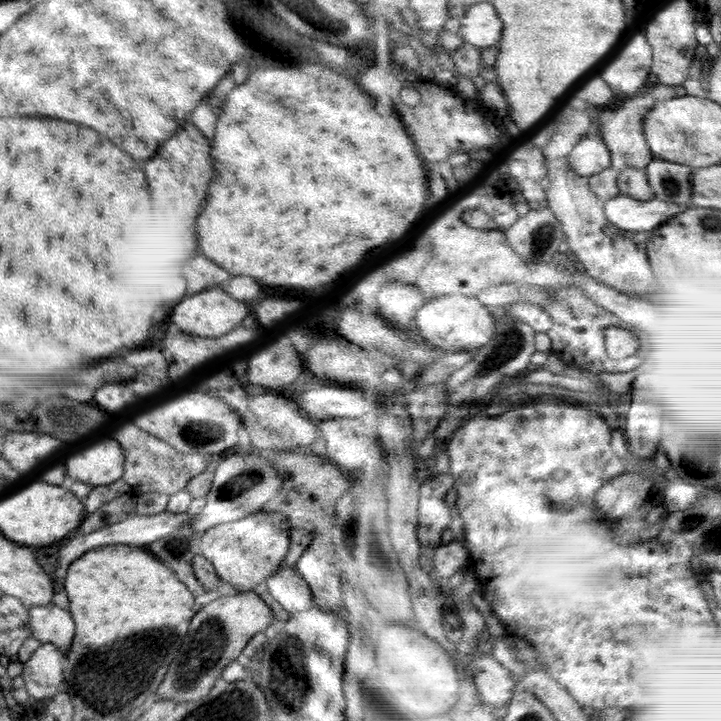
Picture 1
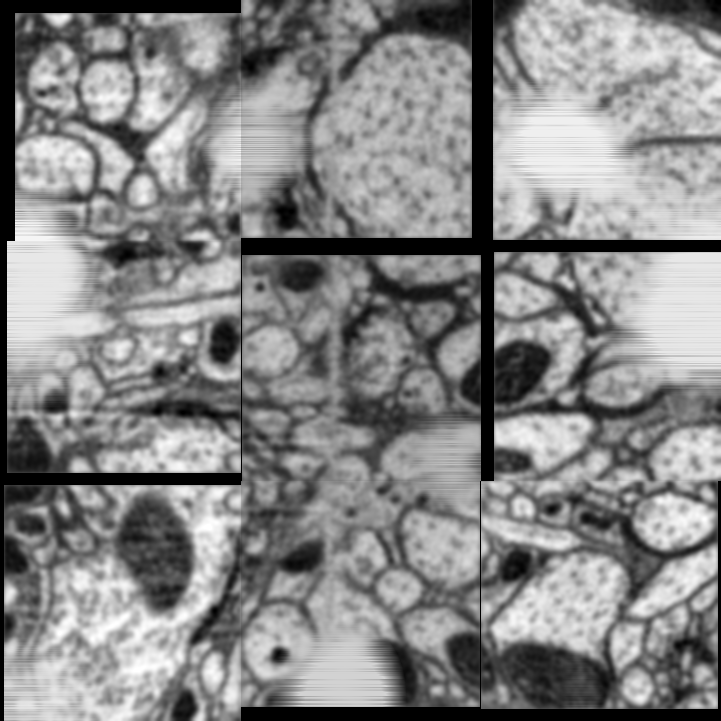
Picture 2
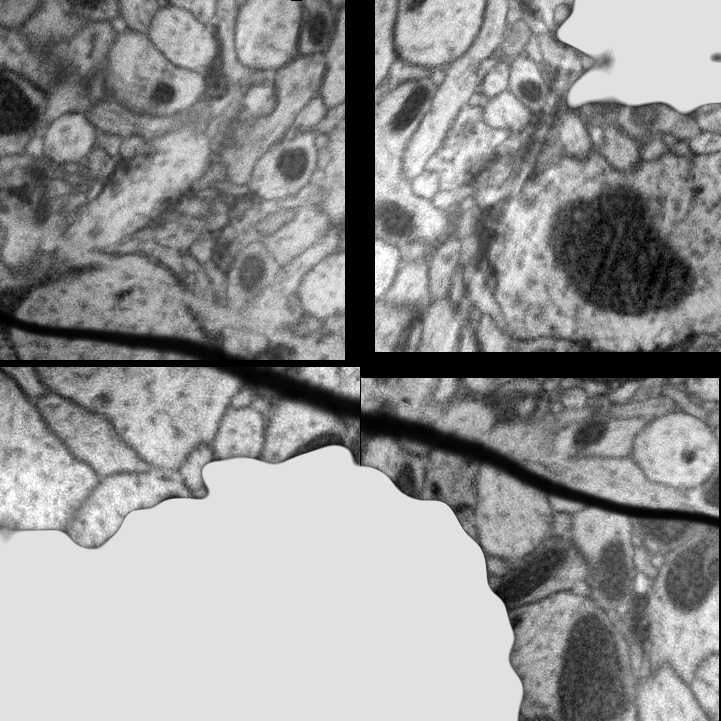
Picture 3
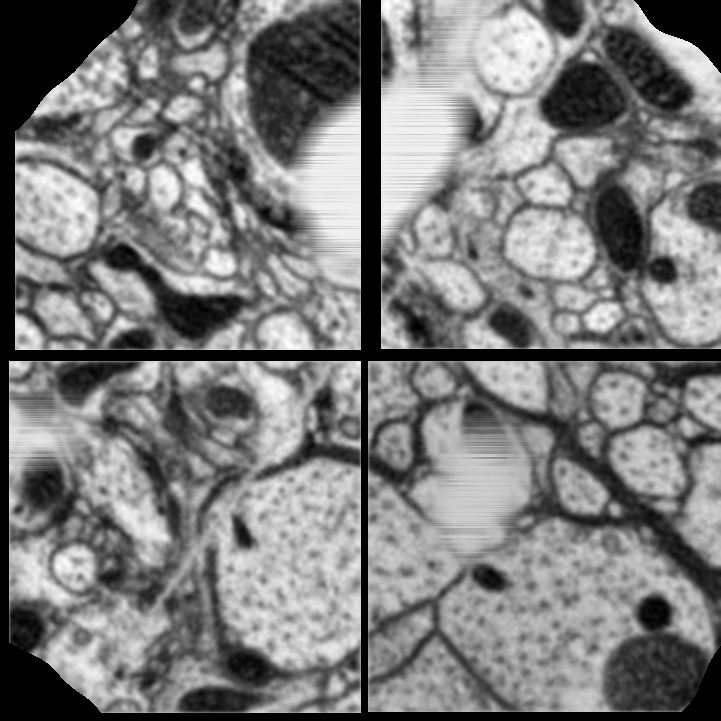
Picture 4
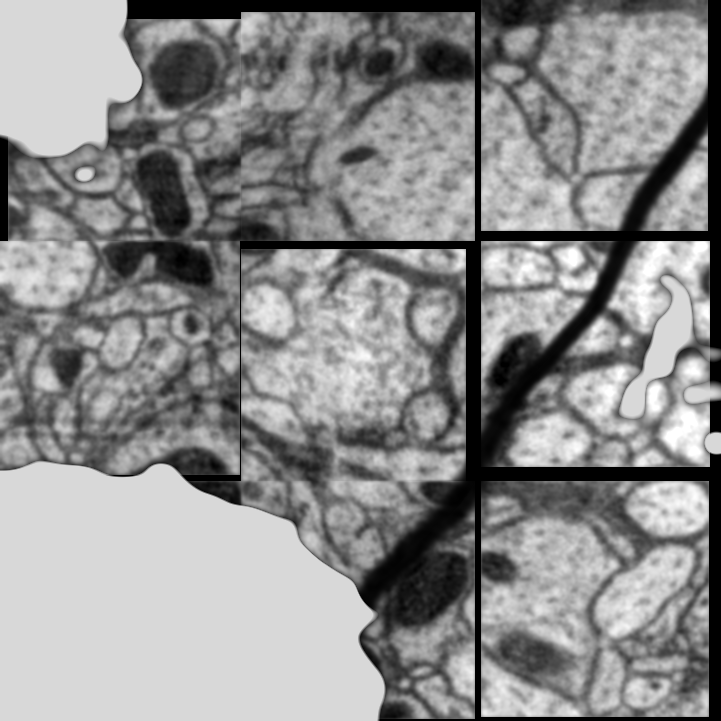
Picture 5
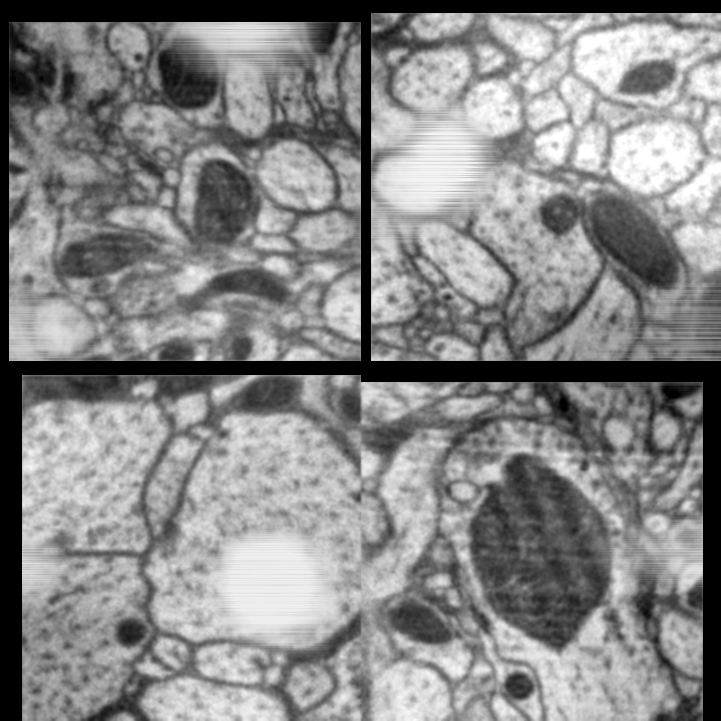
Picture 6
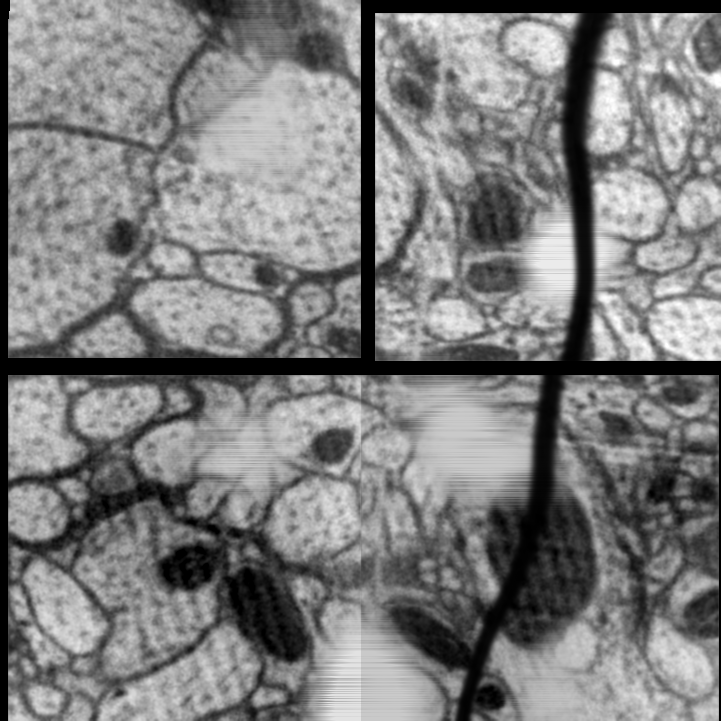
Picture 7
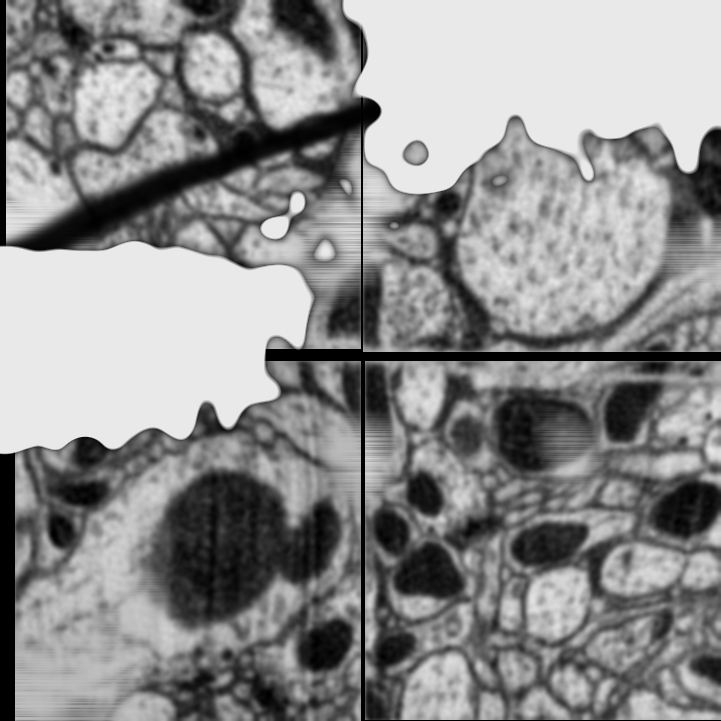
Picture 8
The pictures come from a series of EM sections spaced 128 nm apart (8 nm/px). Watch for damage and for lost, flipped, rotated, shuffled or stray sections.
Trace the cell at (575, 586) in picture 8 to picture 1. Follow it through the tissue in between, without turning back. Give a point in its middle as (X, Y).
(699, 132)

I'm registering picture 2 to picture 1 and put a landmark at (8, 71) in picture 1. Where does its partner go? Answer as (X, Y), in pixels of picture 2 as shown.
(715, 98)

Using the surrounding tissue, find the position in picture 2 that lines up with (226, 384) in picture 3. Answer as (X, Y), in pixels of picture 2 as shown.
(454, 274)

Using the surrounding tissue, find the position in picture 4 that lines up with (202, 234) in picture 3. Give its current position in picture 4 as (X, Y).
(190, 441)

